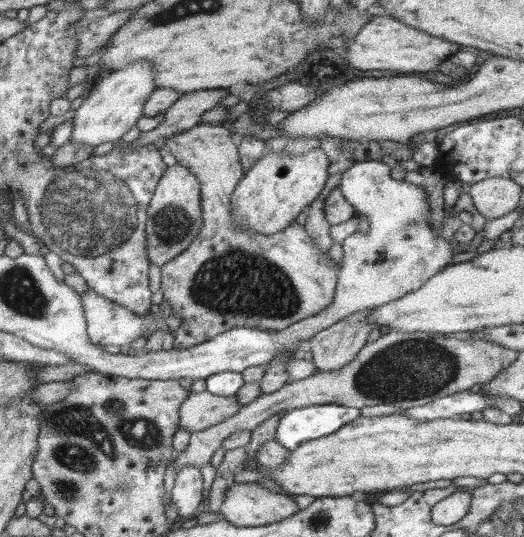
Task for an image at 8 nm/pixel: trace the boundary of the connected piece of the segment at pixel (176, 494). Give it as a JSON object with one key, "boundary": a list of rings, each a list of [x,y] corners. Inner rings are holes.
{"boundary":[[[183,467],[175,478],[171,499],[178,514],[188,520],[203,502],[203,477],[197,467]]]}

